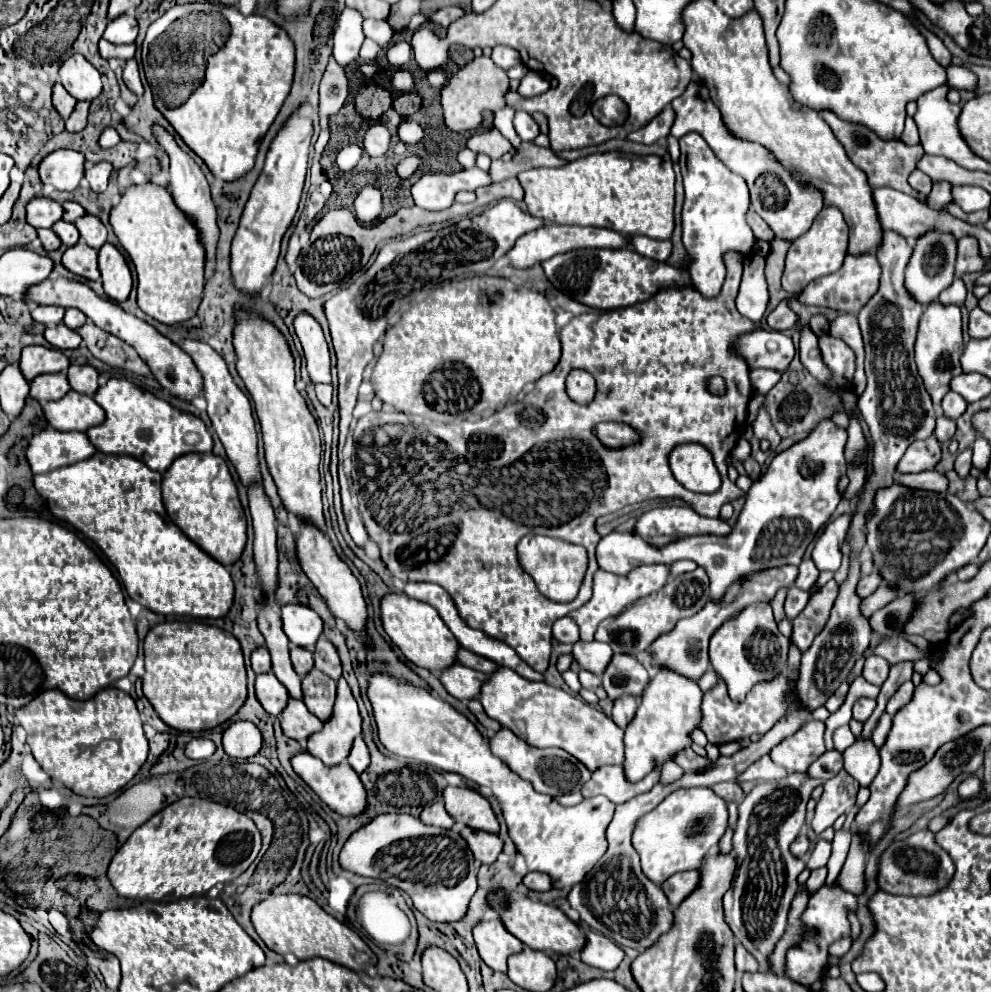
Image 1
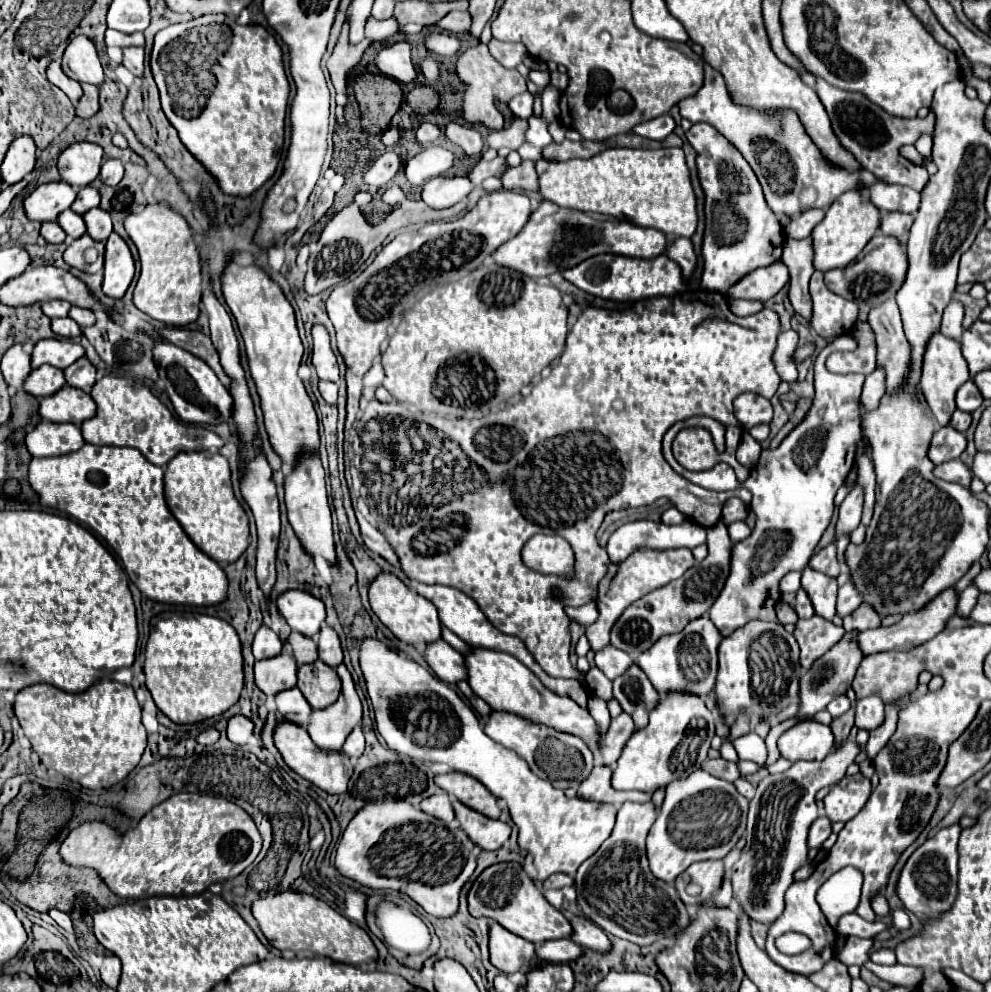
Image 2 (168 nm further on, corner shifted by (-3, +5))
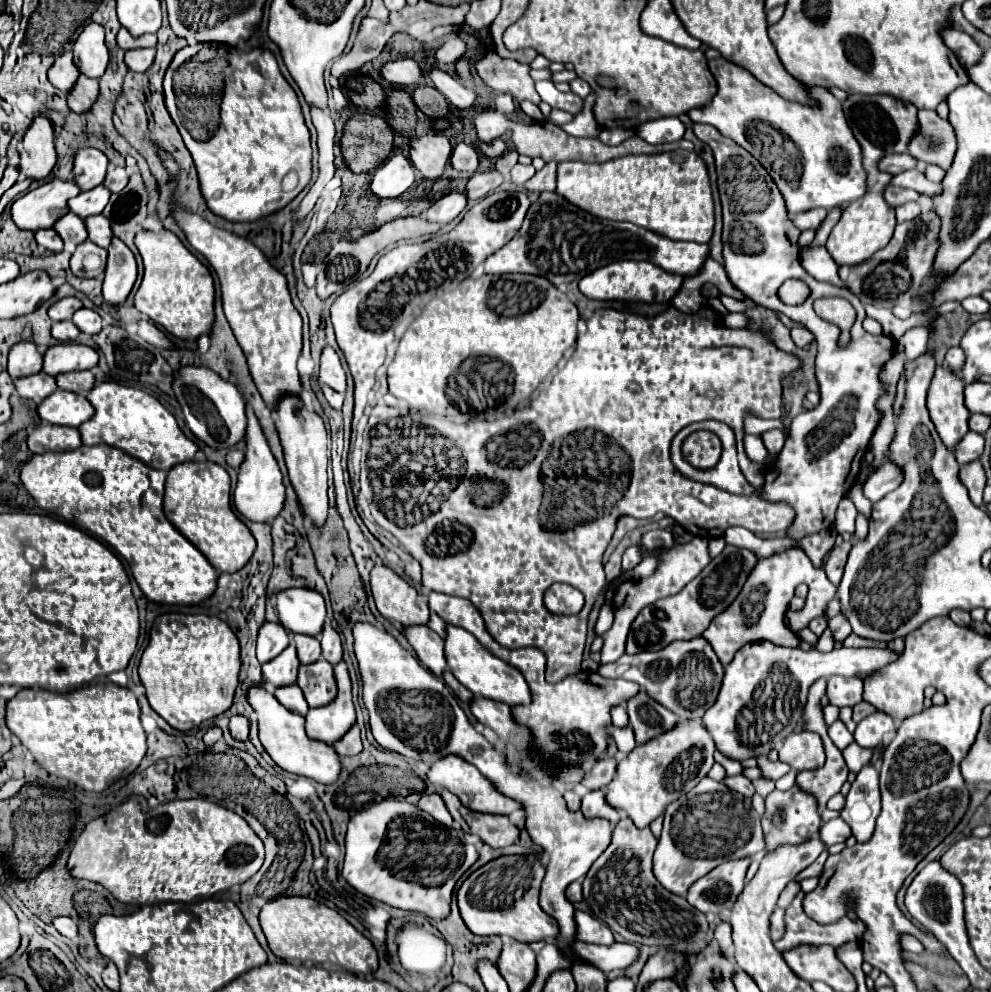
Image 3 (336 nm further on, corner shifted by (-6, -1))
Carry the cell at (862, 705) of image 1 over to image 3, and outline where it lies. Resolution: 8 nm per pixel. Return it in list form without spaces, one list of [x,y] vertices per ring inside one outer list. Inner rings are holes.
[[[878,712],[862,720],[854,730],[854,740],[862,748],[876,748],[878,744],[890,740],[896,734],[896,726],[892,716]]]

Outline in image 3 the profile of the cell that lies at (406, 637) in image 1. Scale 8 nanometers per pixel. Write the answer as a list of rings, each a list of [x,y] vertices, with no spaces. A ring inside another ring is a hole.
[[[378,562],[370,572],[370,584],[380,614],[394,626],[426,624],[430,616],[426,600],[392,568]]]

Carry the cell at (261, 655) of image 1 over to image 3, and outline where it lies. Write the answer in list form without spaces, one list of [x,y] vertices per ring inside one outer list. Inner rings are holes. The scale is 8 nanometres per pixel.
[[[264,622],[262,628],[258,630],[258,660],[260,660],[260,664],[276,658],[288,644],[290,644],[290,640],[288,640],[288,634],[282,624]]]

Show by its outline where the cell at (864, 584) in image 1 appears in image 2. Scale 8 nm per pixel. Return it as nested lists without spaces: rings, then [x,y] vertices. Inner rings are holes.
[[[847,582],[847,584],[843,584],[839,588],[839,596],[837,596],[837,612],[839,612],[839,616],[851,614],[863,602],[861,592],[855,590],[853,586],[855,586],[853,582]]]

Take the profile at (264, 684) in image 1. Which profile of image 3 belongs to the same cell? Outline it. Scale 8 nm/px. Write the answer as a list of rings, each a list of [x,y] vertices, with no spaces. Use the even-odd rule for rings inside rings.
[[[290,644],[286,650],[282,650],[280,656],[276,656],[274,660],[262,664],[264,680],[268,684],[272,684],[274,688],[286,686],[286,684],[296,684],[298,666],[300,666],[300,660],[296,656],[296,646]]]

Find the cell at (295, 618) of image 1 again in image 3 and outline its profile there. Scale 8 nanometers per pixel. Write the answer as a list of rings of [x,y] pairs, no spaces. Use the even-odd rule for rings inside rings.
[[[288,588],[278,592],[280,624],[296,634],[318,636],[326,618],[326,606],[320,592],[310,588]]]

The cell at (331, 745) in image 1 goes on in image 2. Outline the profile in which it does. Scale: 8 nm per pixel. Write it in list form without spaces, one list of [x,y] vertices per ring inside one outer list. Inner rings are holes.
[[[339,664],[337,674],[341,676],[341,682],[343,682],[339,698],[331,706],[323,710],[315,710],[307,726],[311,740],[321,750],[327,750],[327,752],[339,752],[347,736],[351,734],[351,730],[361,724],[361,716],[363,716],[361,700],[355,692],[355,684],[347,666]]]

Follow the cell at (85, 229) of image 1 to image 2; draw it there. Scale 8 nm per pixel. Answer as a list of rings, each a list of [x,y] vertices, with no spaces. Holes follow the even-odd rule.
[[[91,208],[89,212],[83,214],[83,220],[87,224],[87,234],[93,238],[93,240],[99,240],[99,242],[105,242],[109,238],[109,234],[113,232],[113,226],[111,226],[111,216],[101,210],[101,208]]]

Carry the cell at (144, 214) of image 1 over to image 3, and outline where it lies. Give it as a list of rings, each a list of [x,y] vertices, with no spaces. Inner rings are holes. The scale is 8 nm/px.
[[[142,230],[136,236],[136,246],[144,260],[144,278],[136,292],[136,308],[174,338],[198,340],[202,334],[210,334],[214,324],[214,280],[210,270],[170,230],[162,230],[158,234]]]

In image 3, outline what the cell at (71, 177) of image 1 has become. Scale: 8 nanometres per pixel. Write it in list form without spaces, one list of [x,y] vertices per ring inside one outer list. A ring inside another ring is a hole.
[[[82,148],[74,158],[74,182],[80,190],[92,190],[104,182],[108,158],[96,148]]]

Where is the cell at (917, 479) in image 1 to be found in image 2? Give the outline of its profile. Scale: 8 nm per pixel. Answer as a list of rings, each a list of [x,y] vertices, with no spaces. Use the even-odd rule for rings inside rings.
[[[951,460],[951,462],[935,466],[933,476],[941,478],[945,482],[957,482],[965,488],[969,488],[969,484],[971,484],[971,470],[961,460]]]

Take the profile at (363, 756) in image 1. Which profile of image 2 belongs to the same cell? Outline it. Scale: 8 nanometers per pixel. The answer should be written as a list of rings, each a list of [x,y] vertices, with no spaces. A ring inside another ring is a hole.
[[[357,726],[357,728],[347,736],[347,742],[343,744],[343,752],[345,752],[349,758],[353,758],[353,760],[357,760],[357,758],[365,752],[365,736],[363,736],[361,726]]]

